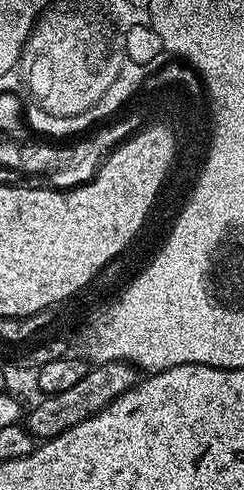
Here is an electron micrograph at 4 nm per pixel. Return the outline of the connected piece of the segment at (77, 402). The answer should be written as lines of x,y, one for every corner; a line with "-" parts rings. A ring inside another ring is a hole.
111,361
100,365
90,366
89,372
71,389
66,389
63,393
46,395
38,398
38,403
33,408
28,408
27,426
29,432
37,438
38,441
53,439
59,433
79,425
79,421
87,421
95,413
99,413
115,397
119,397
124,391
129,391
139,381
138,368
131,363
123,361

